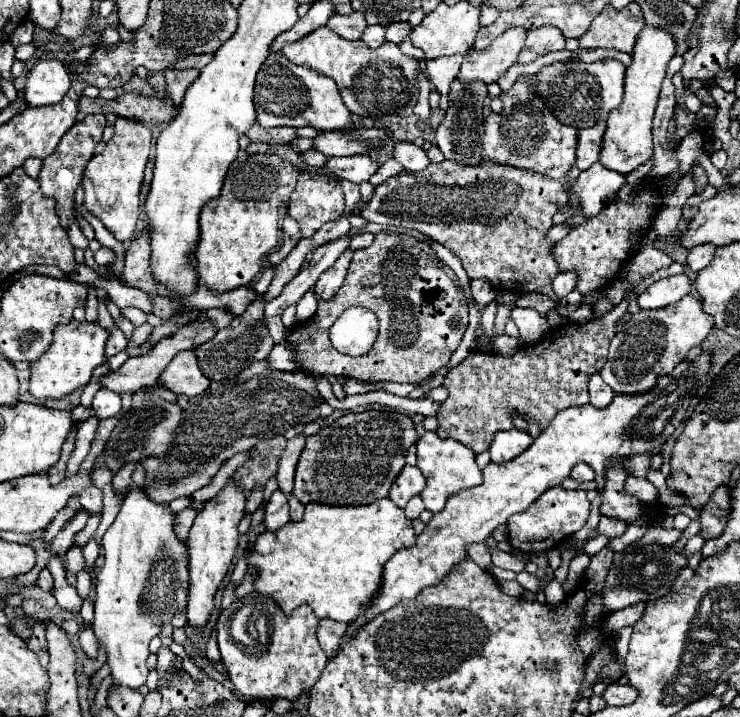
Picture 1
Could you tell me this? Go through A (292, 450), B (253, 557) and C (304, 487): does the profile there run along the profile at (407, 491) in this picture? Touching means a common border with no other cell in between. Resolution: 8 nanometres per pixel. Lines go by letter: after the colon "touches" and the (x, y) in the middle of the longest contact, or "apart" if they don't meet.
A: apart
B: touches (395, 503)
C: touches (395, 479)

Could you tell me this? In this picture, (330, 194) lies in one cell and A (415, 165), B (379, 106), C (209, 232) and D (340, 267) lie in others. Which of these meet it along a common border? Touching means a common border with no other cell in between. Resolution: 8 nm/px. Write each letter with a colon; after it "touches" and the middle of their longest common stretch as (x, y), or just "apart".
A: apart
B: apart
C: touches (292, 192)
D: apart

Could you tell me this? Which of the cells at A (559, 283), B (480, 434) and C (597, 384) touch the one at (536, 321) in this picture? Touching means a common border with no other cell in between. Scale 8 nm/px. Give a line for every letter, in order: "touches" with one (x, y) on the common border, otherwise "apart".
A: apart
B: touches (537, 341)
C: apart

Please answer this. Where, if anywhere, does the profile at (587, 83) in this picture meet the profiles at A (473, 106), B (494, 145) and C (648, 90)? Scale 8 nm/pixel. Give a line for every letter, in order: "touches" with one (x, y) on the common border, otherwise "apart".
A: apart
B: touches (550, 107)
C: touches (622, 96)

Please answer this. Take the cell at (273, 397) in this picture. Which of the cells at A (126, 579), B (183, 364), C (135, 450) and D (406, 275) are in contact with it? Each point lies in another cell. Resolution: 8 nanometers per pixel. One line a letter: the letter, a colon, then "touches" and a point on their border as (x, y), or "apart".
A: touches (145, 486)
B: touches (202, 392)
C: touches (170, 442)
D: touches (308, 374)

